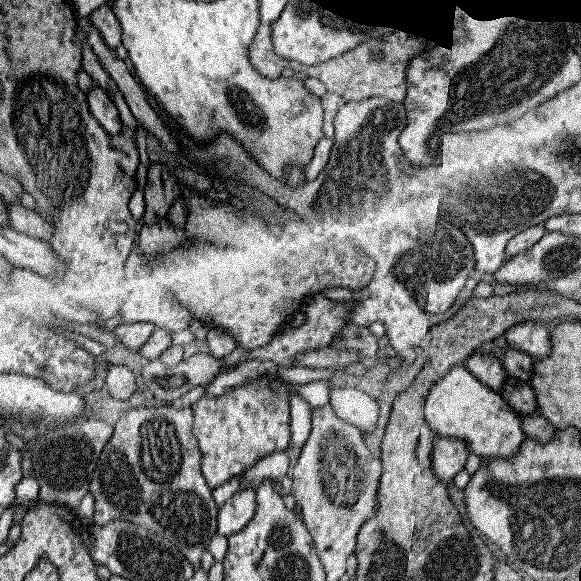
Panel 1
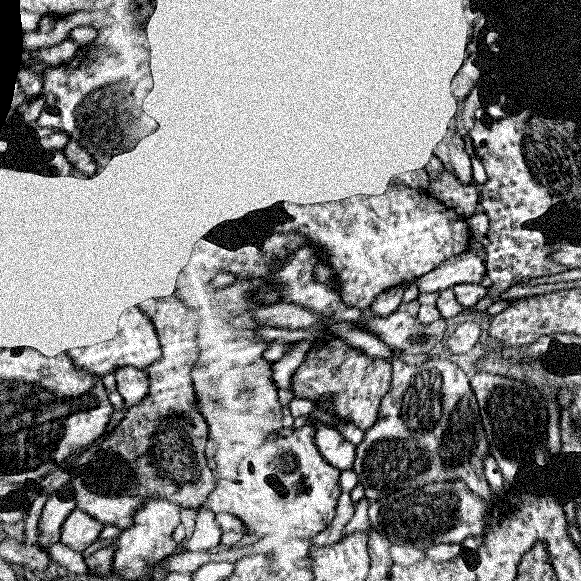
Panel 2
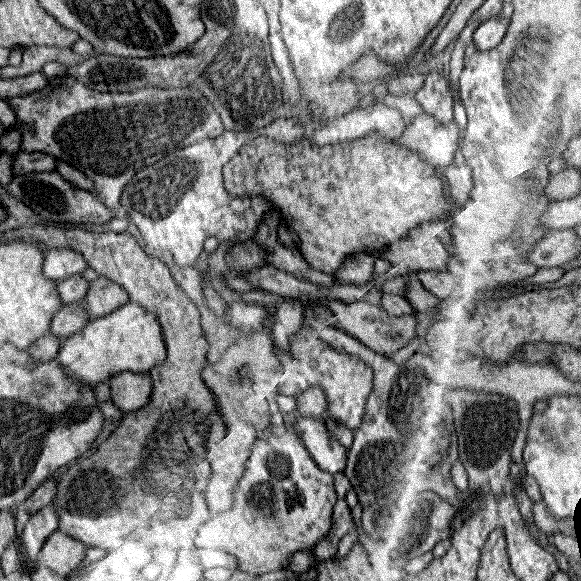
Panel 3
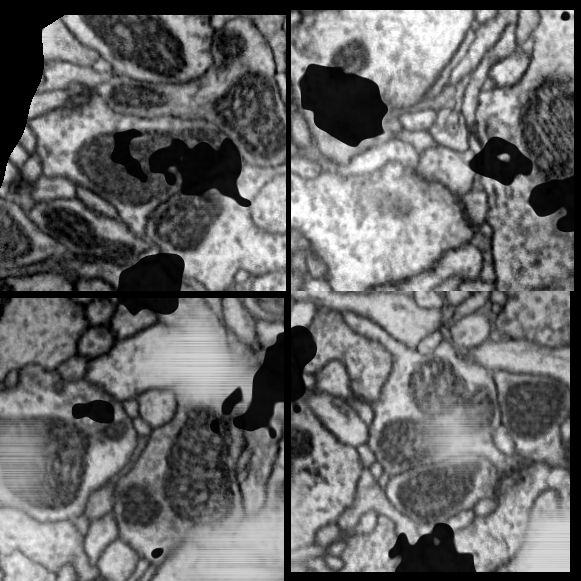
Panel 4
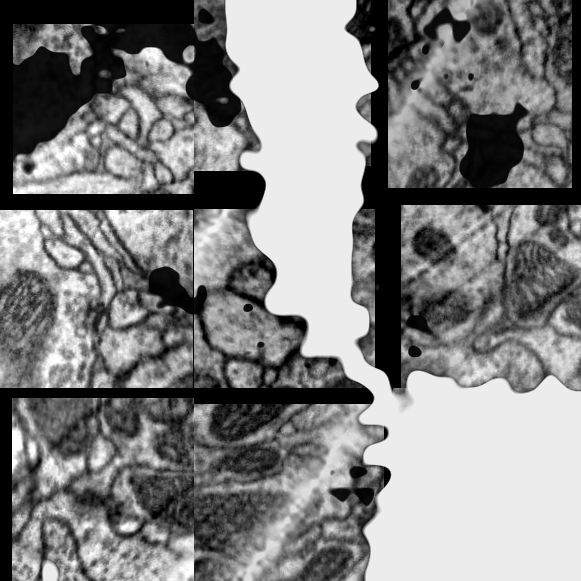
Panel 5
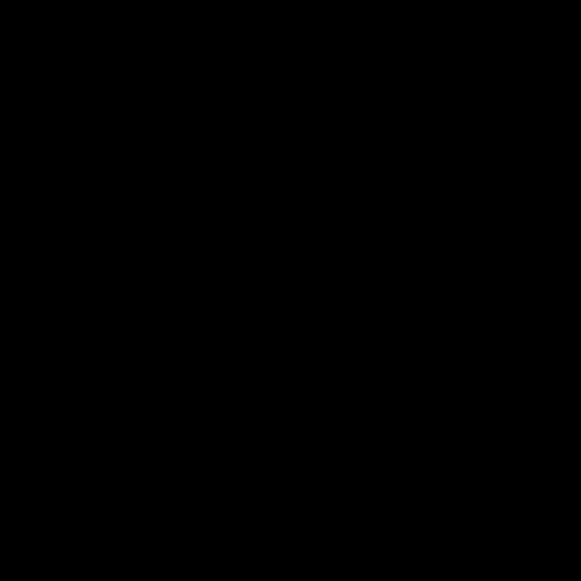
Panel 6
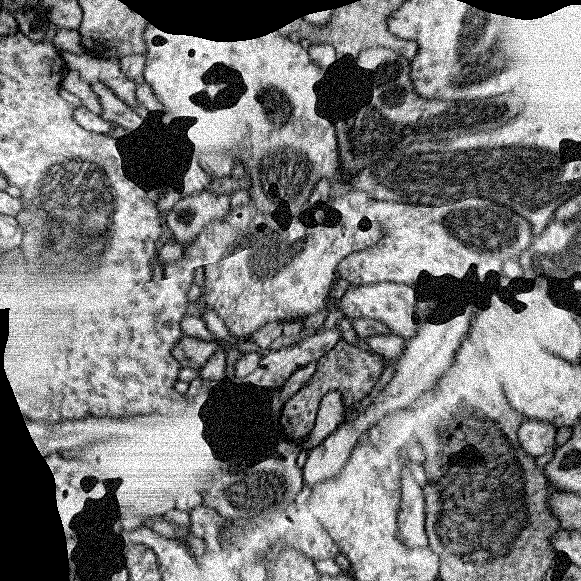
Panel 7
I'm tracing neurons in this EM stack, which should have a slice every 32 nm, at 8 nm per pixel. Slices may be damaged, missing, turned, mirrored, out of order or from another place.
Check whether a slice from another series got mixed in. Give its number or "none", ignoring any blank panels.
none

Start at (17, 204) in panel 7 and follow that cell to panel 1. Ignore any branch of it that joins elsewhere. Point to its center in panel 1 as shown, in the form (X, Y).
(33, 223)

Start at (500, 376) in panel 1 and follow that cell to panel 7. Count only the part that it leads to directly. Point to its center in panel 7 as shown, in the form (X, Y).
(562, 335)

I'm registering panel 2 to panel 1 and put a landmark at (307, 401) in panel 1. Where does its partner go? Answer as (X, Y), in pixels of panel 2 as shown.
(284, 356)

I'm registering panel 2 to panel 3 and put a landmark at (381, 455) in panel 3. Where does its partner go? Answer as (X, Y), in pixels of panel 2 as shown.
(392, 451)

